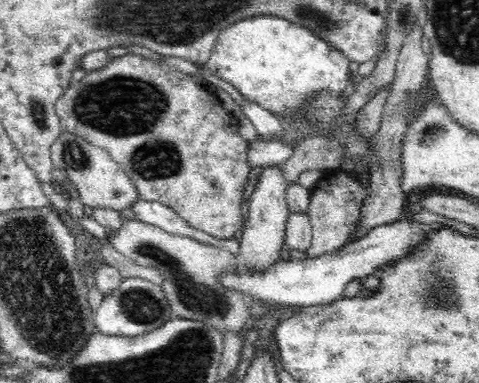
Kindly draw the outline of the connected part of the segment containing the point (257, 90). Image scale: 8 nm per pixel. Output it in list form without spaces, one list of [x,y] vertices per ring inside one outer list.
[[[255,16],[239,20],[221,31],[205,64],[243,97],[275,116],[292,117],[319,91],[341,93],[347,88],[350,60],[310,30],[277,16]]]

